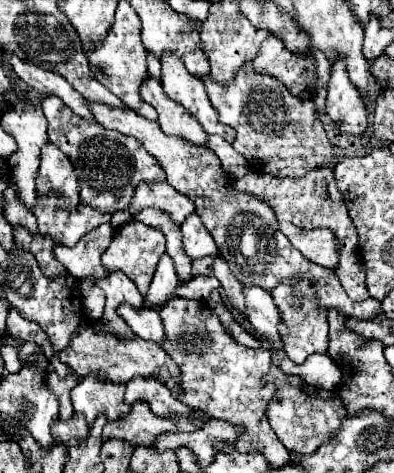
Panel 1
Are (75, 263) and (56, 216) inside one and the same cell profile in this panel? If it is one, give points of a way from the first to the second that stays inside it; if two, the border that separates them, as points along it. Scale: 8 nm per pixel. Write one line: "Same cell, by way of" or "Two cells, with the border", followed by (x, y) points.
Two cells, with the border (55, 245), (74, 247), (78, 244), (80, 238), (83, 238), (90, 230), (97, 228), (100, 224), (109, 223)

